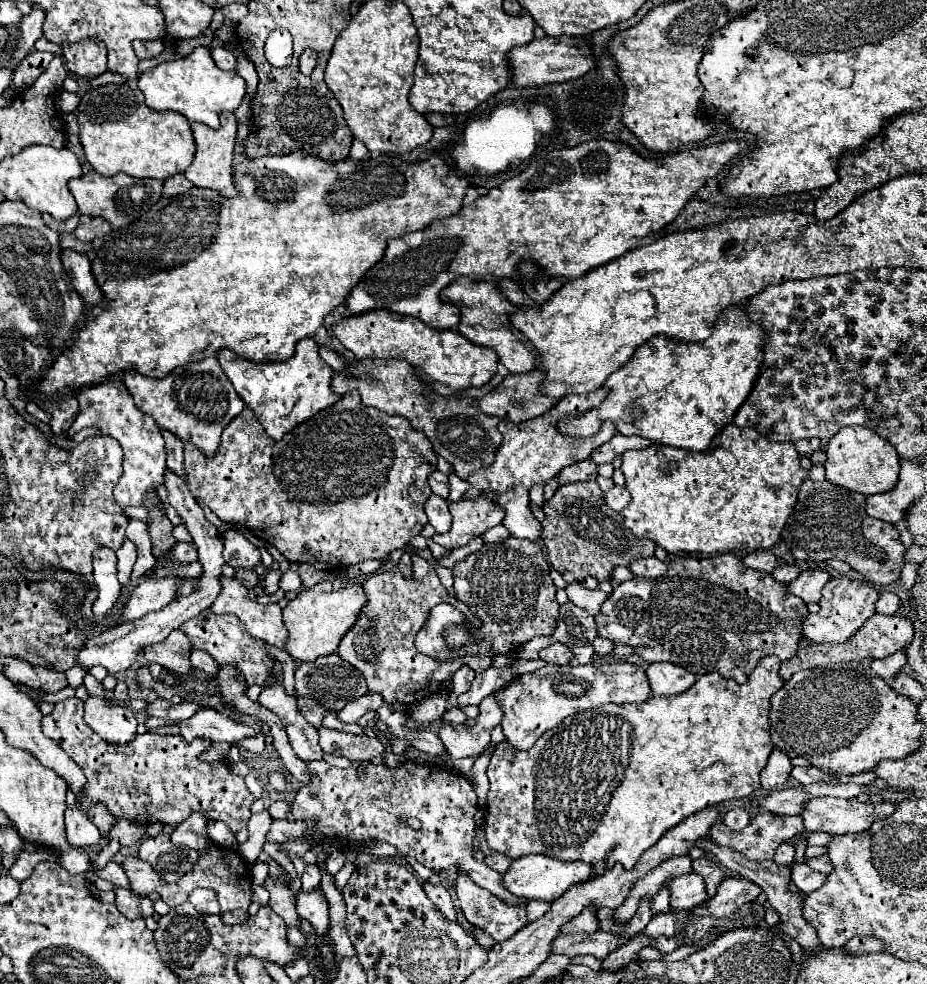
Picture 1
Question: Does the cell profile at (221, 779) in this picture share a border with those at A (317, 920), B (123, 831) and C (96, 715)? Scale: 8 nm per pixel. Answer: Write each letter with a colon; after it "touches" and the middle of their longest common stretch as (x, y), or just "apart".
A: apart
B: touches (132, 821)
C: touches (98, 735)

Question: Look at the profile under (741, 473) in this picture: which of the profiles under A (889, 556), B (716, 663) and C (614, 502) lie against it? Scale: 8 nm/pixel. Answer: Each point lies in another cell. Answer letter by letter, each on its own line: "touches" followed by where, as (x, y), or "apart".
A: touches (793, 509)
B: touches (725, 552)
C: touches (630, 498)

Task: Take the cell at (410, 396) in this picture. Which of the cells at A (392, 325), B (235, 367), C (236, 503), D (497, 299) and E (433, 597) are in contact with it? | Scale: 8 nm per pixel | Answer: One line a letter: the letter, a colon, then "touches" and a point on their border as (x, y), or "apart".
A: touches (382, 358)
B: touches (331, 386)
C: touches (393, 415)
D: apart
E: apart

